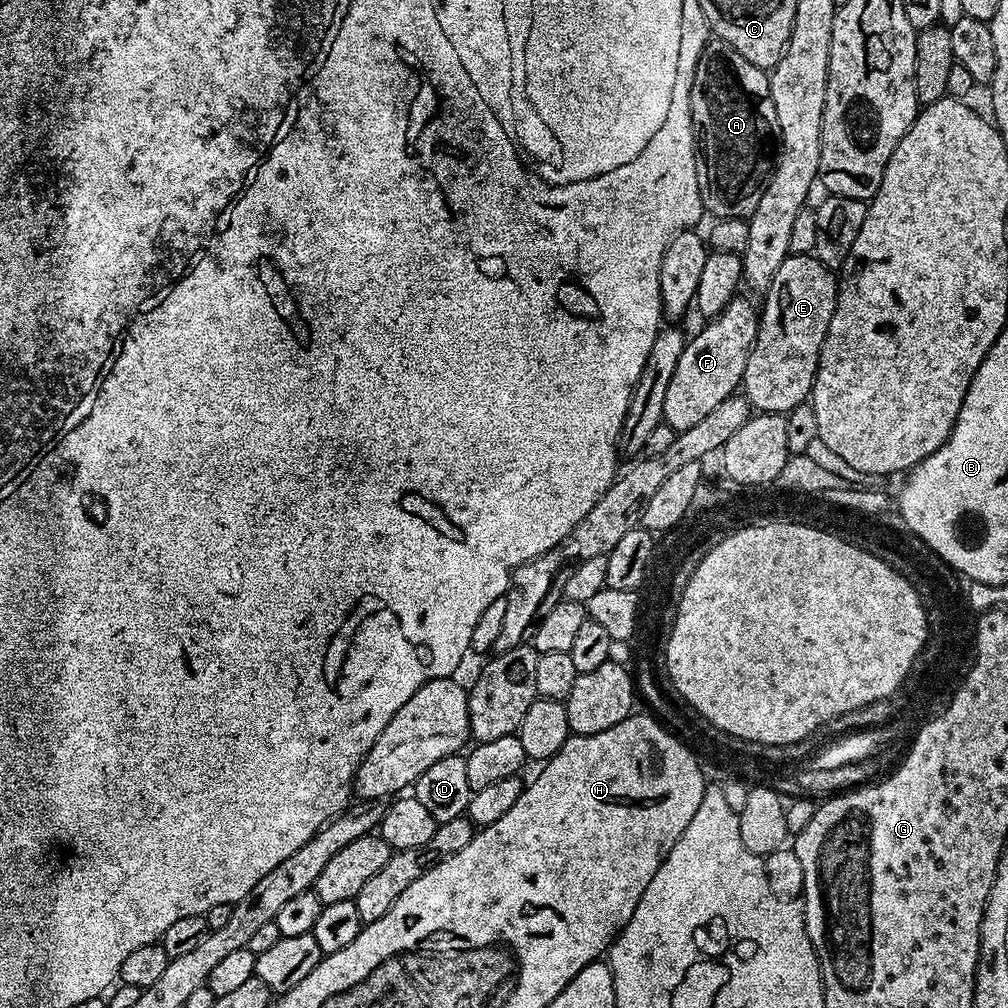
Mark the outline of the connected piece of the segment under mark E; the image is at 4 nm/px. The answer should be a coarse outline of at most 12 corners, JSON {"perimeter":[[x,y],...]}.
{"perimeter":[[789,254],[762,298],[742,395],[787,414],[811,397],[837,277]]}

